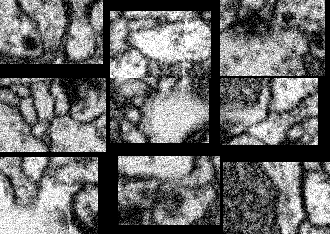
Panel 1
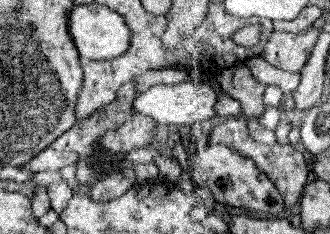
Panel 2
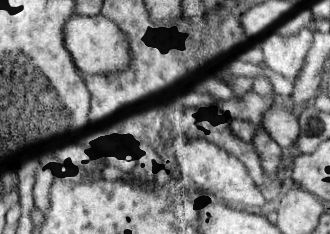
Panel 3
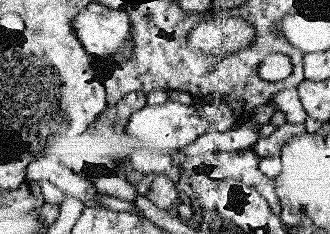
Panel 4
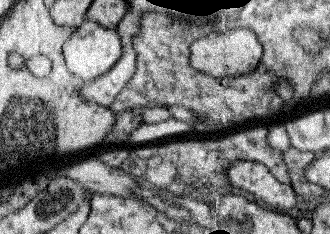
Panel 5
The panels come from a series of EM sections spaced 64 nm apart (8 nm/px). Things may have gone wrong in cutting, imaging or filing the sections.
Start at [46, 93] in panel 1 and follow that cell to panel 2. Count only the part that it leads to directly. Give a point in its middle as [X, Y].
[60, 192]

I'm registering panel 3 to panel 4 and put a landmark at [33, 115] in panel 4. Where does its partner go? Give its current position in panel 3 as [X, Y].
[22, 137]

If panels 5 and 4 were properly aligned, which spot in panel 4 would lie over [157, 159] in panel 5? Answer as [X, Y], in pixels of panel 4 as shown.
[150, 174]

